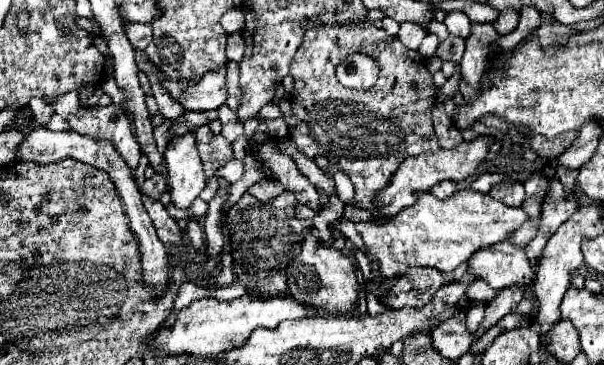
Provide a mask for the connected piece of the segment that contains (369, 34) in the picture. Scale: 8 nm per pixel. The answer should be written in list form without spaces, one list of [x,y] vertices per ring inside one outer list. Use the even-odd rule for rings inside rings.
[[[359,24],[355,28],[325,26],[319,30],[309,30],[291,62],[291,76],[295,78],[295,86],[291,90],[289,100],[293,114],[297,118],[297,124],[293,126],[293,142],[309,144],[307,150],[309,158],[325,156],[327,160],[337,160],[337,166],[355,186],[353,206],[357,208],[365,210],[369,208],[369,198],[373,200],[373,192],[377,188],[385,188],[385,182],[389,182],[389,176],[395,172],[401,160],[425,152],[437,152],[441,148],[431,122],[431,108],[435,102],[435,94],[433,94],[433,76],[425,66],[425,58],[417,50],[405,48],[399,42],[399,38],[387,34],[385,30],[373,24]],[[355,52],[371,56],[379,66],[379,78],[375,86],[369,90],[351,90],[337,80],[335,70],[339,62]]]

